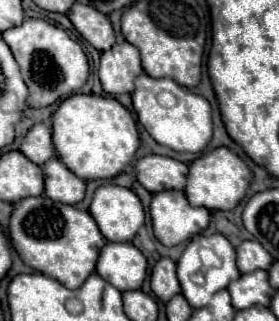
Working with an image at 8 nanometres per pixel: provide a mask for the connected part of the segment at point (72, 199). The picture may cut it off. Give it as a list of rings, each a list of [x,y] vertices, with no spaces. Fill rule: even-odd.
[[[58,157],[46,161],[46,165],[42,165],[42,171],[46,179],[46,187],[44,187],[46,197],[66,205],[76,205],[84,199],[86,181],[70,173],[70,169],[66,169],[66,165],[62,165]]]

